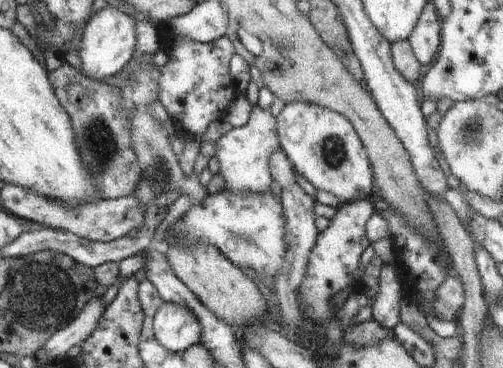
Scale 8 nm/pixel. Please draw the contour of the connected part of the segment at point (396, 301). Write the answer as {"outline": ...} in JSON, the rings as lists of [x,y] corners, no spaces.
{"outline":[[[391,266],[381,269],[379,292],[371,301],[372,320],[387,329],[394,329],[400,322],[403,302],[403,282]]]}

